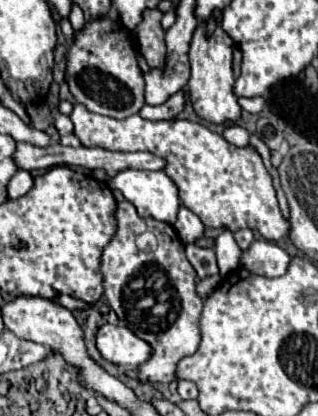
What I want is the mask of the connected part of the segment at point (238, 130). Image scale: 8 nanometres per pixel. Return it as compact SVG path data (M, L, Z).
M227 127L225 131L223 131L223 137L229 141L229 143L233 143L235 147L249 147L251 143L249 143L249 133L243 129L243 127Z

